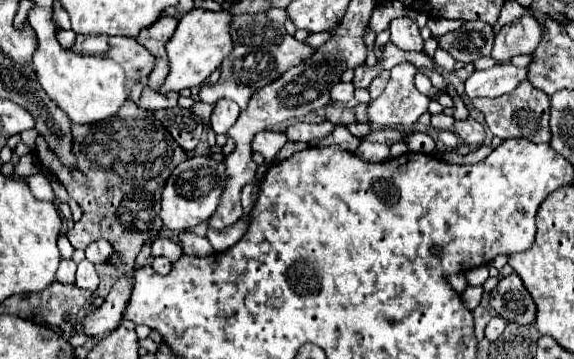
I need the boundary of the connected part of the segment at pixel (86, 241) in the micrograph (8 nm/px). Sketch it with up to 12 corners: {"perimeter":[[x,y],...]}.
{"perimeter":[[150,109],[72,125],[78,169],[36,157],[84,215],[74,249],[106,239],[134,271],[160,191],[188,159]]}

